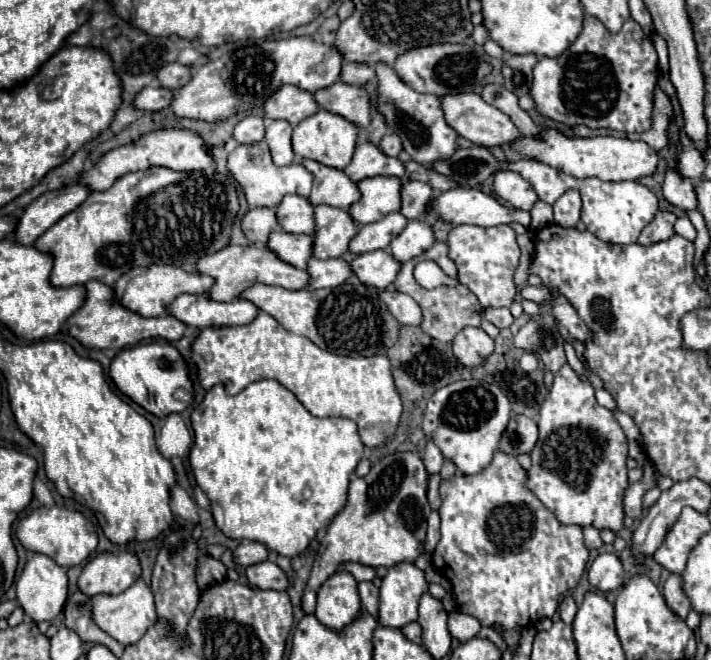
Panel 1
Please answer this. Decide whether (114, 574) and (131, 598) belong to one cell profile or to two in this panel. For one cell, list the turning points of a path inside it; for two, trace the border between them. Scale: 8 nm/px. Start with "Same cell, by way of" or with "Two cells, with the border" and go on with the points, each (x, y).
Two cells, with the border (92, 596), (123, 593), (134, 581), (141, 578)

